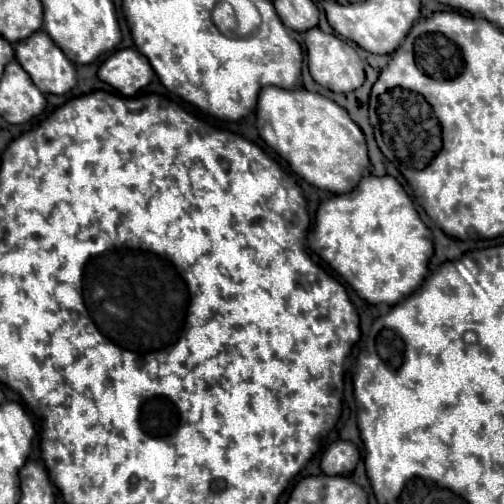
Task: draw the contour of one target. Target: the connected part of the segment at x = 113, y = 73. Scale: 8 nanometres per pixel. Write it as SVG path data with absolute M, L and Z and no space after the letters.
M124 48L114 52L98 70L98 78L112 88L116 88L122 96L132 98L152 80L152 66L148 58L134 48Z

